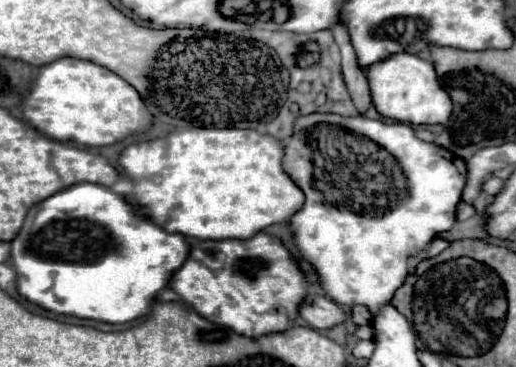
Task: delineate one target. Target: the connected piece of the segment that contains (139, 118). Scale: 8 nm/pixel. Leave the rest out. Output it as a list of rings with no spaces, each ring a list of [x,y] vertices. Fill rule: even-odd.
[[[60,58],[40,68],[22,102],[22,116],[48,138],[94,148],[112,146],[128,136],[142,134],[154,120],[132,84],[100,64],[78,58]]]

